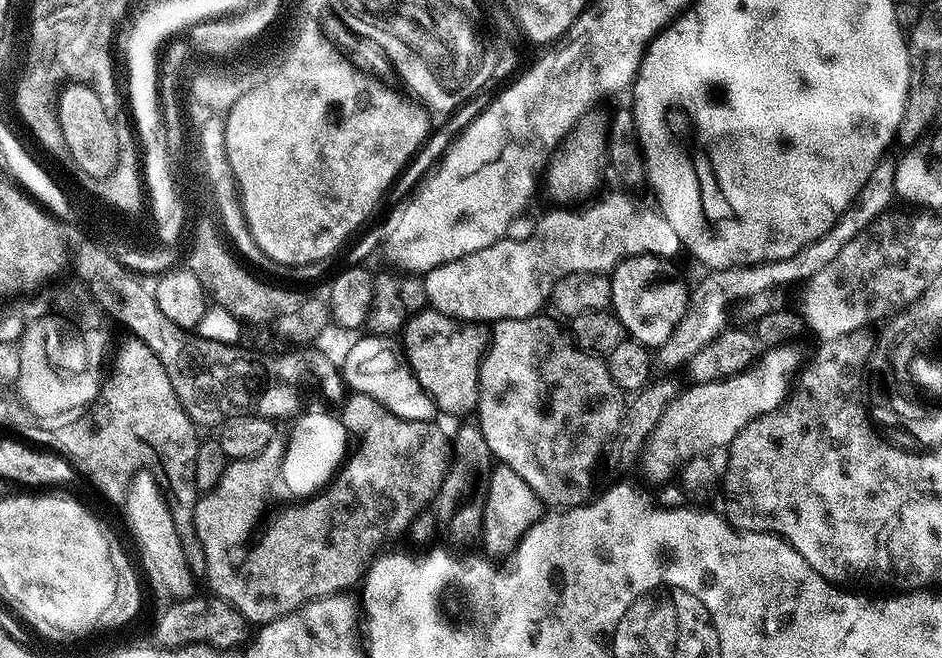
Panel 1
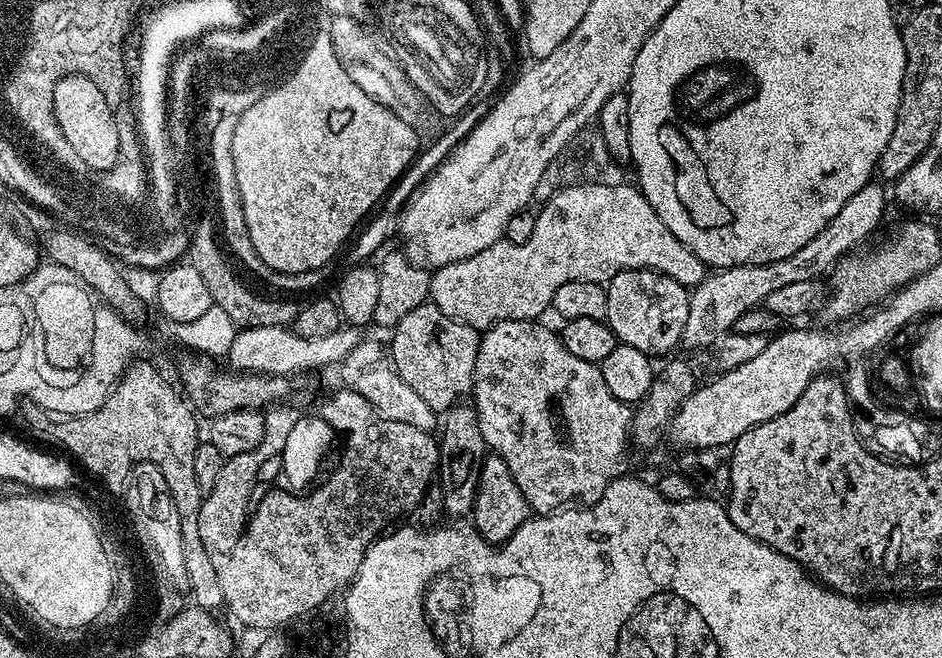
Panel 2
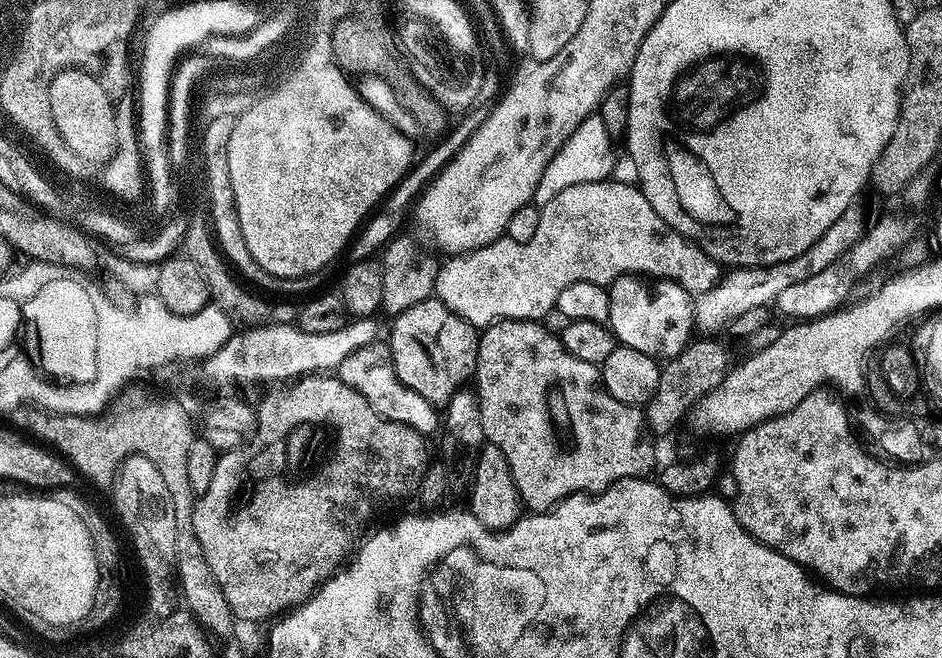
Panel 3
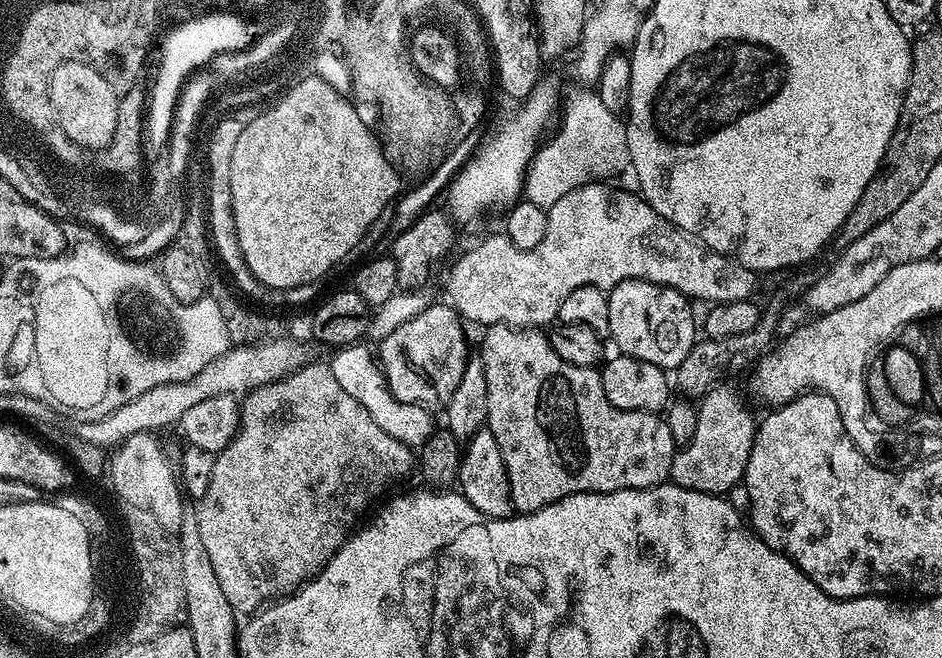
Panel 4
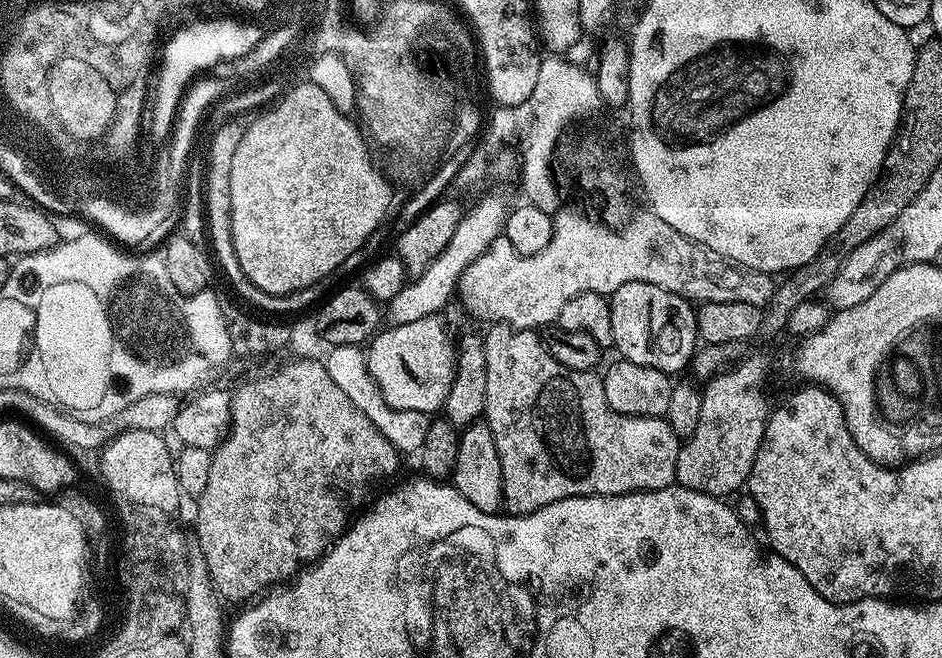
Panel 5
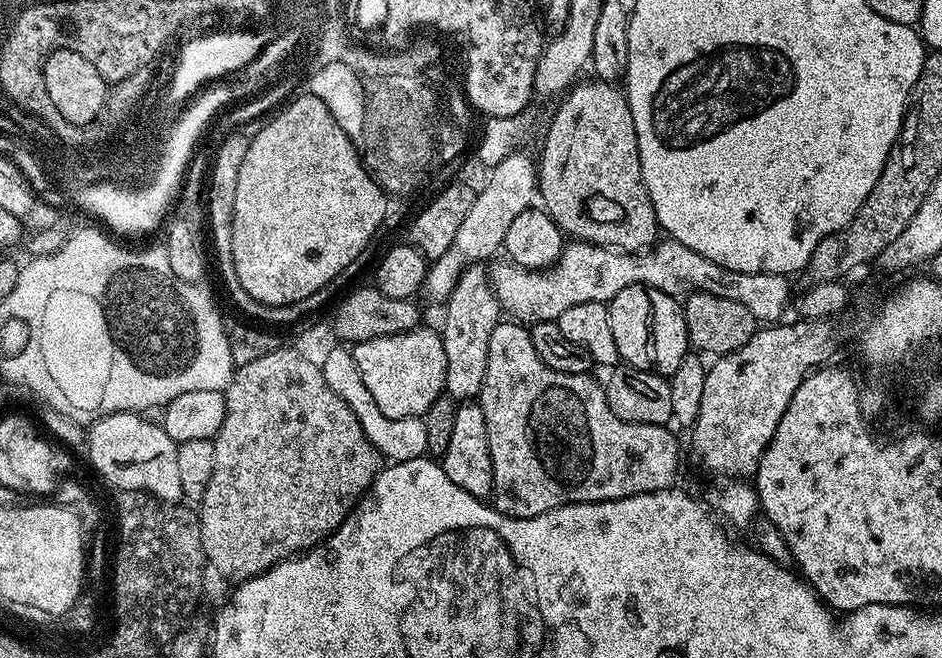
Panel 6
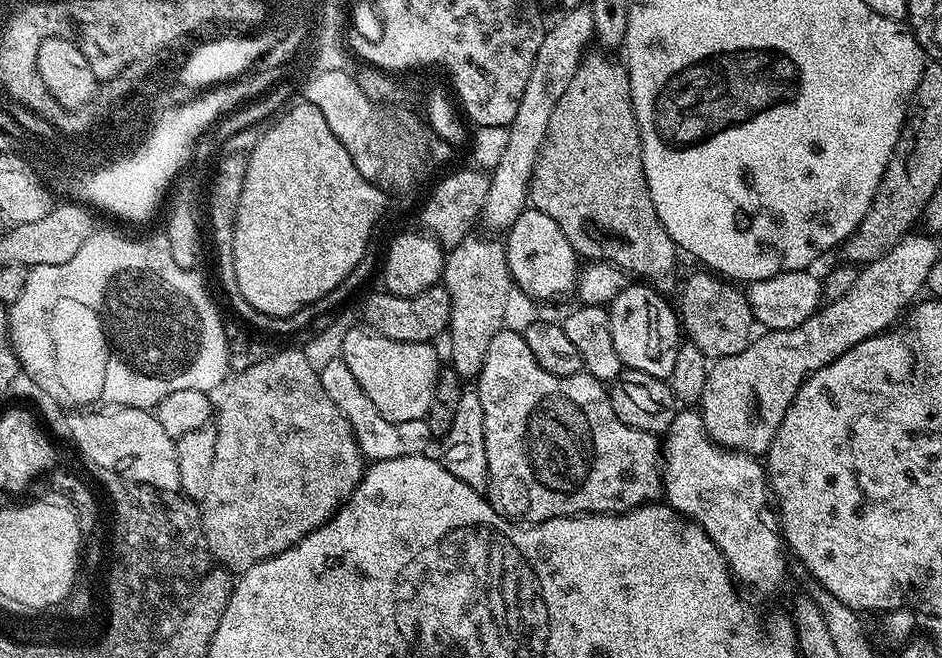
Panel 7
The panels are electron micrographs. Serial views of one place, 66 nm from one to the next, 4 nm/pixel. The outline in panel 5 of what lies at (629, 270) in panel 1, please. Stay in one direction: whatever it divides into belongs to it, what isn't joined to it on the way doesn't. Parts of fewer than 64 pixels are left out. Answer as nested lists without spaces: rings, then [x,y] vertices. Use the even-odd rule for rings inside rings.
[[[626,282],[610,297],[610,326],[615,351],[623,359],[638,362],[669,374],[680,374],[698,348],[696,308],[670,290],[662,290],[650,282]]]

